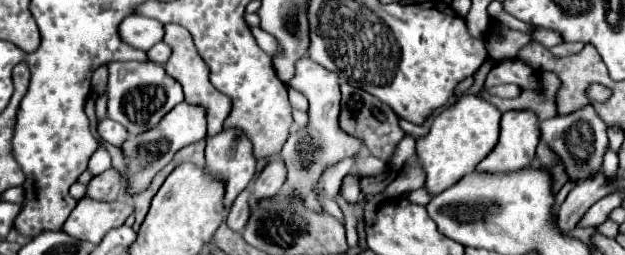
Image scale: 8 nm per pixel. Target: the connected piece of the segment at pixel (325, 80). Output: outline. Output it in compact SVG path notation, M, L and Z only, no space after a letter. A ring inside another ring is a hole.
M309 57L299 59L299 63L295 67L297 67L297 71L295 71L295 77L291 79L289 85L295 87L297 91L301 91L309 99L309 111L307 111L309 123L301 131L305 143L287 143L287 145L283 145L279 155L287 167L287 181L285 183L293 189L295 197L307 199L305 191L321 185L321 177L327 171L327 167L331 167L347 157L355 157L365 145L361 139L345 133L339 127L339 111L341 111L339 77L335 73L327 71L325 67L321 67L319 63L313 63Z

